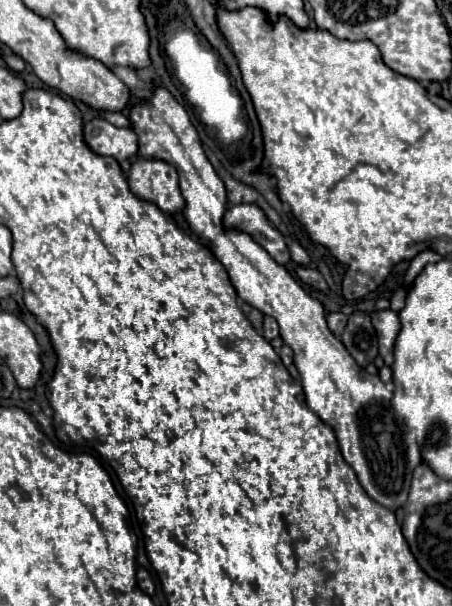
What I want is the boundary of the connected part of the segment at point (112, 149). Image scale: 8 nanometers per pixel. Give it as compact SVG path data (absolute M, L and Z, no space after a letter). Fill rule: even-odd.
M96 118L86 124L86 144L100 156L112 156L118 162L130 160L138 152L138 136L132 130L116 128L104 118ZM98 128L98 134L94 130Z

